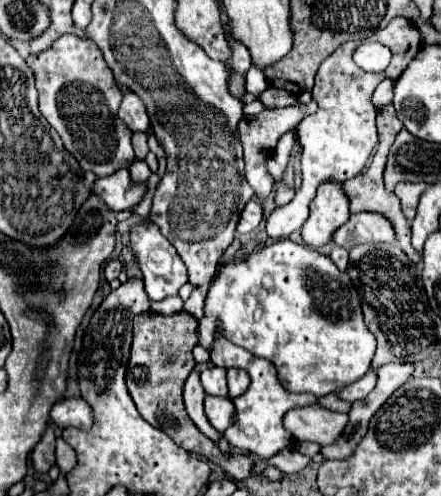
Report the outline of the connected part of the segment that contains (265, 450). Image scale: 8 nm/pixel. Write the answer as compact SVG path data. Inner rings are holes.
M218 336L210 358L214 364L228 364L232 362L232 366L242 368L250 374L250 386L242 396L232 398L234 406L236 406L236 422L224 432L224 438L230 442L232 448L238 448L242 452L250 452L256 454L258 458L270 458L276 452L280 452L282 448L292 444L292 436L288 434L288 430L282 426L282 416L298 406L306 406L316 402L316 398L312 394L292 394L288 390L284 390L276 378L276 368L272 362L258 358L254 354L250 354L248 350L228 342L226 338Z

